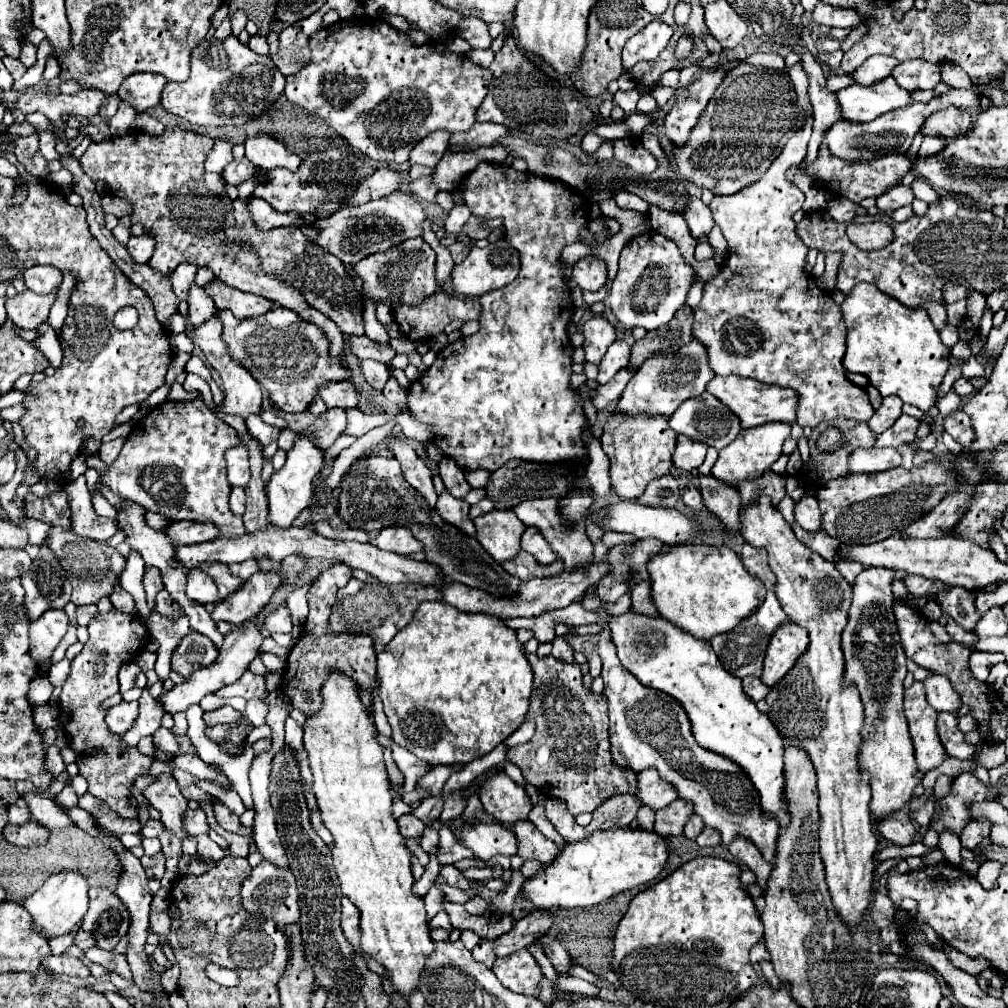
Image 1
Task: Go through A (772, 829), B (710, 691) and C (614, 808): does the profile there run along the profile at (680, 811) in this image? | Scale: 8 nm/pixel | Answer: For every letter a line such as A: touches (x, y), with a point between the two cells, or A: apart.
A: touches (690, 801)
B: apart
C: apart

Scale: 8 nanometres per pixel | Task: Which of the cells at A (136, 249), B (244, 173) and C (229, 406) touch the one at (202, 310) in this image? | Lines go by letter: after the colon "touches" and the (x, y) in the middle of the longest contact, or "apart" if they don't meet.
A: apart
B: apart
C: touches (204, 322)

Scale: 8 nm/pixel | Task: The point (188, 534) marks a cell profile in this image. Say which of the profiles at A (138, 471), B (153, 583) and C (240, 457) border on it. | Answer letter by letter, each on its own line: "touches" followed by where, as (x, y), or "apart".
A: touches (201, 521)
B: apart
C: apart

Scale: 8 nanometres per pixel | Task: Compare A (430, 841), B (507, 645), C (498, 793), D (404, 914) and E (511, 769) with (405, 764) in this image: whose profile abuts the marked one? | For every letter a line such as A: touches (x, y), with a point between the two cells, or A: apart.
A: apart
B: touches (410, 752)
C: apart
D: touches (379, 742)
E: apart

